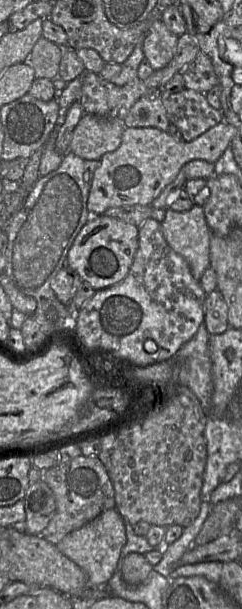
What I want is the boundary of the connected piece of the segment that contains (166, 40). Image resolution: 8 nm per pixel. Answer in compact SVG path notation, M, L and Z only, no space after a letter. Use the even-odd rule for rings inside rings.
M161 18L151 19L141 48L145 60L154 70L166 67L173 59L177 48L178 37L165 26Z

